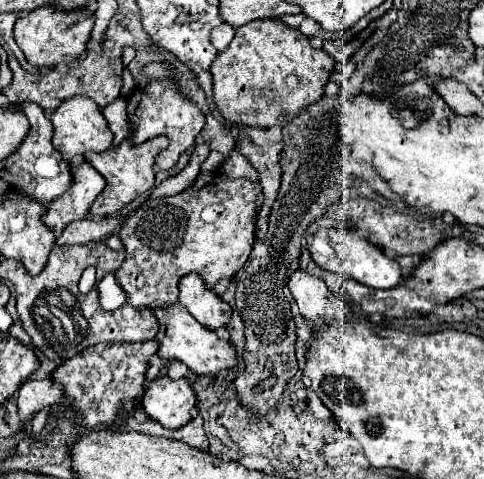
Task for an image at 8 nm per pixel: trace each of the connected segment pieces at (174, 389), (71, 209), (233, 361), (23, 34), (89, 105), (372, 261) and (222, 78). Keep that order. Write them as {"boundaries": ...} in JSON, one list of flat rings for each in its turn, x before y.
{"boundaries":[[[159,377,151,381,143,395,143,411,169,429,183,427,191,421,191,409,197,405,189,377]],[[89,163,71,169,71,173,73,173,71,189,57,201,53,201,47,207,47,213,43,215,43,223,57,235,61,235,61,231,69,223,85,219,89,215,89,207,93,205,97,195,105,189,105,179]],[[179,303,169,305,165,309,155,309,155,317,159,321,159,333,155,339,159,341,159,357,161,359,177,359,183,361,191,373,219,377,223,371,229,371,237,365,237,351,231,341,219,339,215,331,199,325]],[[41,7,17,19,15,41,33,67,55,67,59,63,71,63,85,53,93,26,94,16,86,8,67,12,55,7]],[[73,97,73,99,63,101,53,111,51,123,53,123,53,129,55,129,53,145,63,155,65,161,69,161,75,155,83,155,87,151,95,151,95,153,107,151,113,145,113,133,109,129,109,125,107,125,105,117,101,115,99,105,89,97]],[[319,229,317,233,307,237,307,247,311,253,311,259,325,271,331,273,343,273,361,285,367,285,371,289,391,289,401,283,401,267,397,261,383,255,379,247,369,243,367,239,359,237,357,233,349,229]],[[257,19,235,31,233,41,211,63,213,99,221,117,241,127,287,127,301,111,319,101,335,69,333,57,311,47,309,39,279,19]]]}

